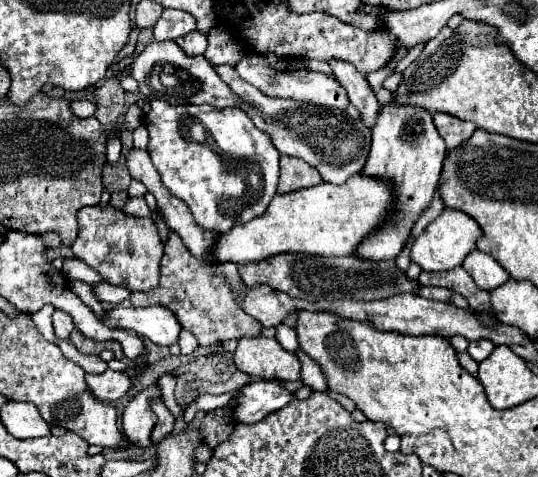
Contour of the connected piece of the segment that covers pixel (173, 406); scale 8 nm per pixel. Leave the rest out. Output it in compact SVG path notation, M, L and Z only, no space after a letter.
M164 374L156 380L156 383L161 388L164 403L166 404L170 412L172 412L173 416L175 418L181 416L183 414L183 411L176 402L174 396L174 389L176 386L175 377L171 376L170 374Z

